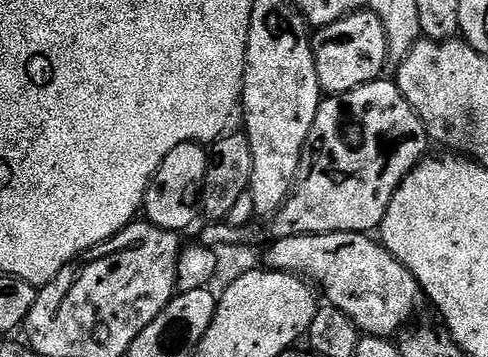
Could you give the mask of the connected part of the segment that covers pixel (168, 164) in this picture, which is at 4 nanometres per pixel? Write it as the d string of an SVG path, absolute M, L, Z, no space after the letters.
M196 142L179 144L179 148L167 152L145 193L143 214L149 223L160 230L182 232L199 218L199 195L205 182L208 159L206 147Z

